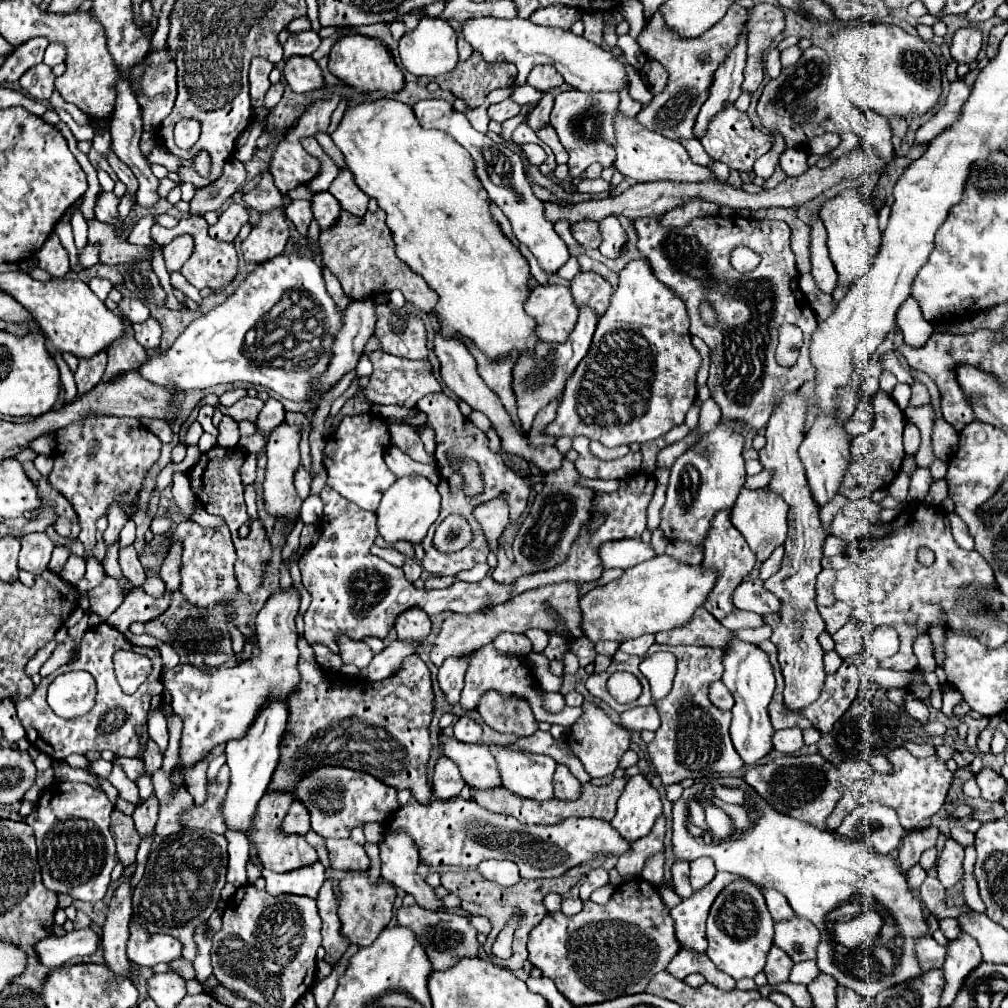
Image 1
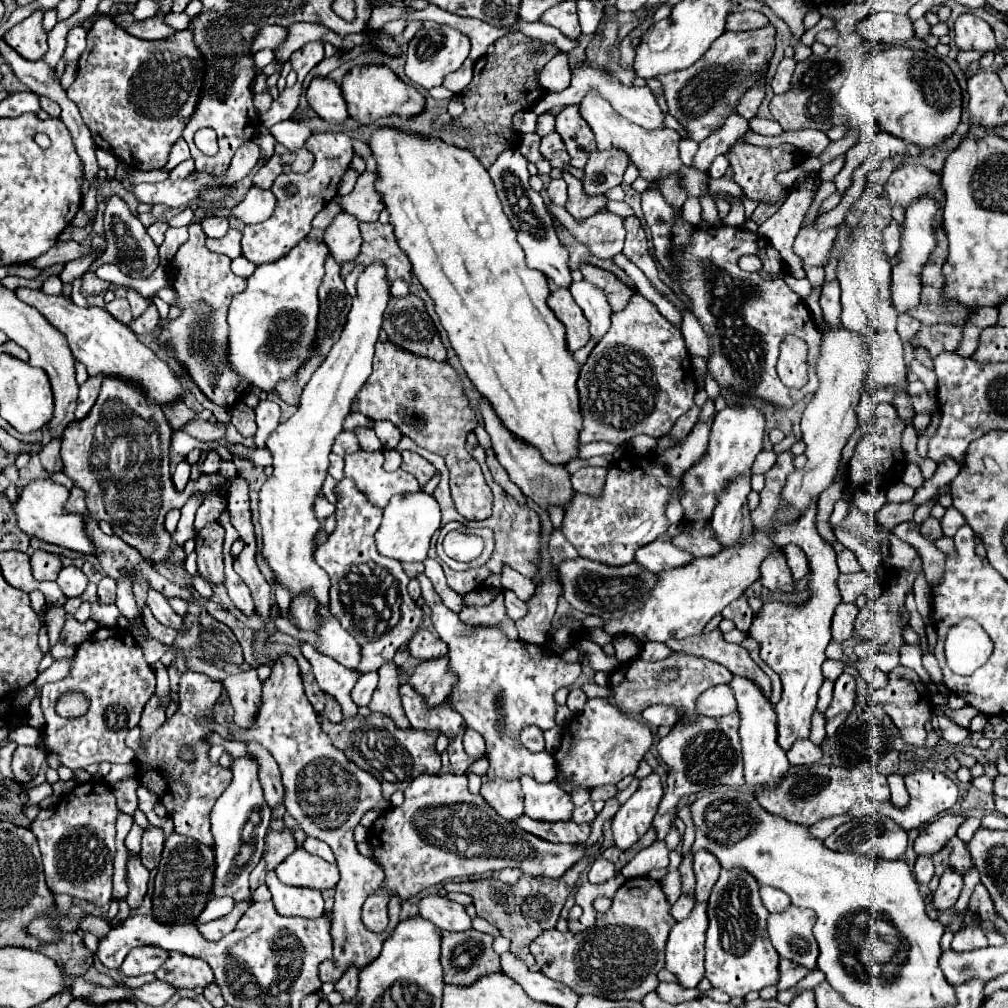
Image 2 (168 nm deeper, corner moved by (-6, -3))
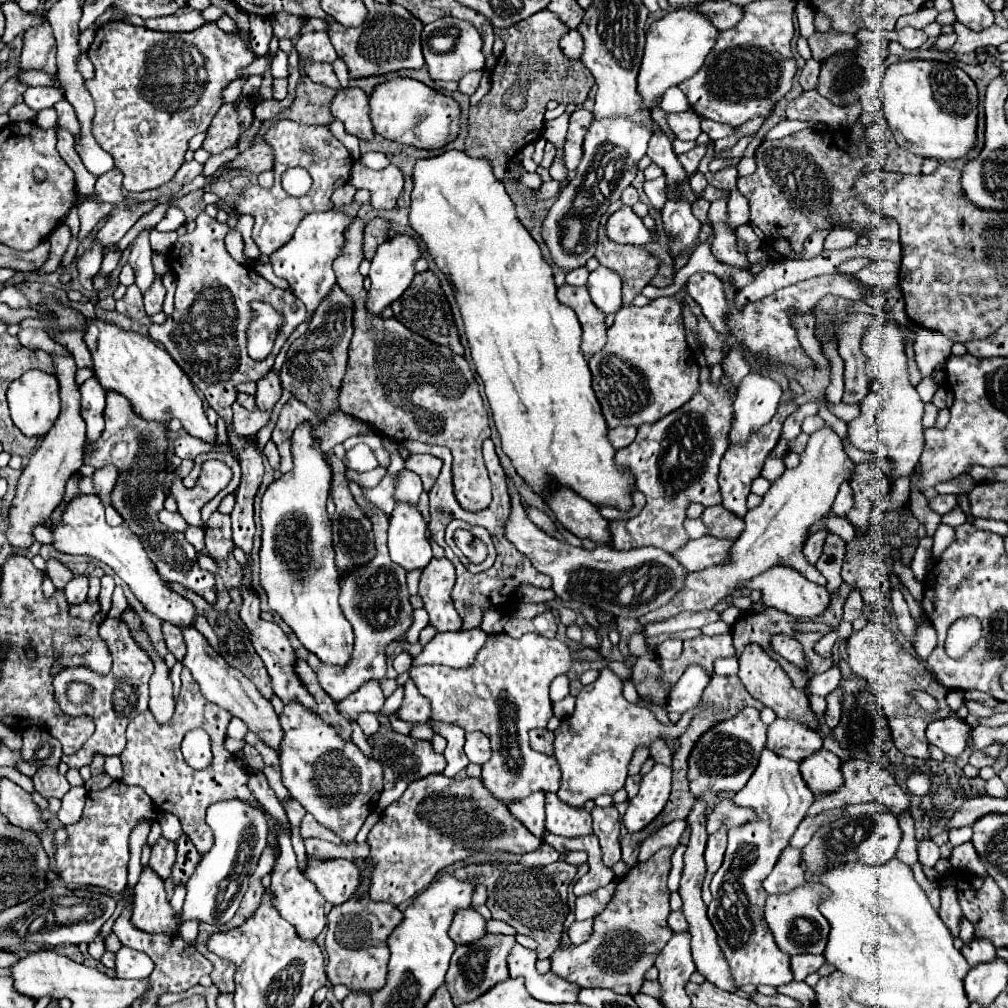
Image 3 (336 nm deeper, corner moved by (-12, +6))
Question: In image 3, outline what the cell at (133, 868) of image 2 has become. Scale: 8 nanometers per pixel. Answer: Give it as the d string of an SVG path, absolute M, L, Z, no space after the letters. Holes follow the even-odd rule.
M143 866L141 878L135 886L135 908L131 920L145 932L175 934L177 926L163 888L163 880L157 878L149 866Z

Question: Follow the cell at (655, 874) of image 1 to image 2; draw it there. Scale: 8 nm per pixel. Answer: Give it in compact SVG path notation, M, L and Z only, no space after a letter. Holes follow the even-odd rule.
M655 841L651 847L639 851L623 869L621 875L625 877L645 877L651 869L663 869L669 865L669 849L665 841Z

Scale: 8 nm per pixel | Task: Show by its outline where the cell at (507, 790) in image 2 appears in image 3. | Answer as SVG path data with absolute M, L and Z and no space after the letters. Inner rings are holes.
M537 792L537 794L529 794L529 798L521 798L521 802L511 802L507 804L509 812L521 820L531 834L543 838L543 830L545 830L545 794Z

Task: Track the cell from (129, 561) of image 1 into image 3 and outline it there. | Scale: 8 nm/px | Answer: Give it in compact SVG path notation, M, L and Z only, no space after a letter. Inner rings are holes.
M189 628L189 630L181 630L185 644L187 644L187 656L183 658L183 666L191 670L193 678L197 680L197 684L201 686L203 696L225 708L227 712L231 712L233 716L241 718L267 746L271 746L273 750L279 750L279 742L281 742L281 726L277 720L277 714L271 706L269 700L265 700L259 690L253 686L253 682L249 678L245 678L241 672L237 672L233 666L229 666L217 652L215 648L207 642L207 638L197 630L197 628Z

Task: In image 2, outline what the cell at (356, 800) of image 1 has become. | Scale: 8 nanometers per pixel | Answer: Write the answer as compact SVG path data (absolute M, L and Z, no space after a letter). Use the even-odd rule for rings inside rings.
M289 655L277 661L271 677L263 685L263 705L259 711L259 719L255 719L255 727L251 731L231 731L235 741L257 741L261 743L277 761L283 777L285 797L283 805L291 817L297 819L301 829L325 841L337 859L337 867L341 871L341 881L335 887L335 905L331 911L331 939L333 939L333 961L323 961L319 965L319 979L323 983L337 983L341 975L349 967L363 969L371 961L375 961L381 953L383 941L393 933L399 923L401 901L391 897L389 901L389 927L383 933L371 933L361 921L361 905L365 899L381 887L383 871L381 867L363 857L355 849L353 829L359 825L361 817L373 809L383 807L387 801L381 795L379 781L373 779L371 773L361 771L353 761L345 757L343 751L333 747L327 733L321 729L319 715L313 711L311 703L303 693L303 681L299 675L297 661ZM313 763L313 767L309 767Z

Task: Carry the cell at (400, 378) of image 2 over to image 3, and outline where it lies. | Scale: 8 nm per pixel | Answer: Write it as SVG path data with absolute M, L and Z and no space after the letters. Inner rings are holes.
M355 216L349 230L345 230L345 246L339 258L333 262L337 284L355 300L355 318L353 318L355 334L349 346L349 374L345 374L345 382L343 382L345 386L341 388L339 394L339 408L373 426L377 434L385 434L397 442L419 440L425 444L447 446L453 454L455 498L465 510L481 512L491 502L491 482L481 454L481 444L485 438L489 438L491 428L489 428L489 414L479 396L479 384L475 382L469 362L463 356L457 356L449 348L439 346L407 330L395 318L385 320L381 316L365 314L363 302L367 294L363 288L363 276L359 272L359 264L363 260L363 230L365 230L365 222L359 216Z

